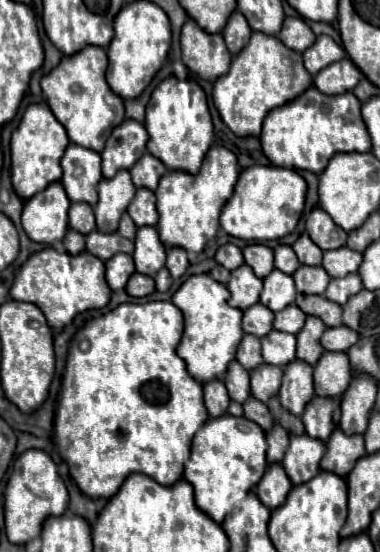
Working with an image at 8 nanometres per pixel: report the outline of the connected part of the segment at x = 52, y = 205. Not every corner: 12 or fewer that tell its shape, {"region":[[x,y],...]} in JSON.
{"region":[[61,182],[25,200],[23,230],[53,244],[69,228],[71,200]]}

